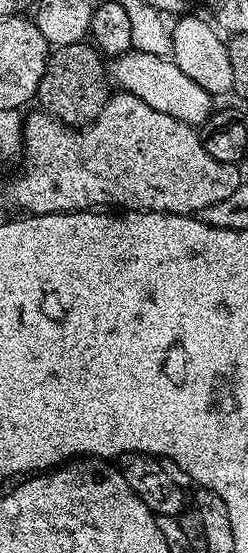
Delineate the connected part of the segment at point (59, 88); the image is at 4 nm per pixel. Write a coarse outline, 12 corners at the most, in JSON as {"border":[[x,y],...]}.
{"border":[[83,41],[51,50],[36,103],[68,127],[100,117],[112,83]]}

